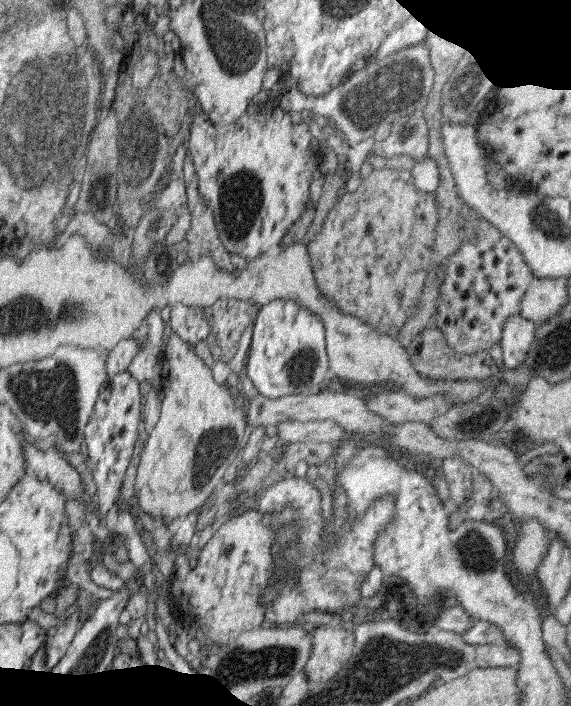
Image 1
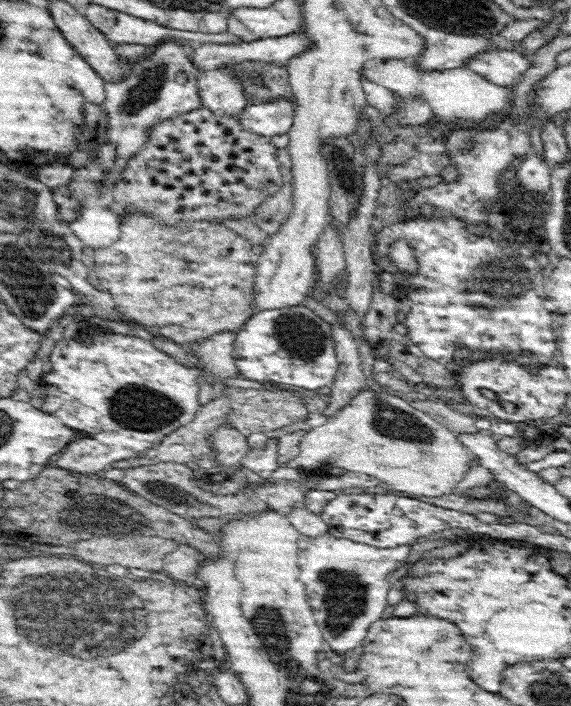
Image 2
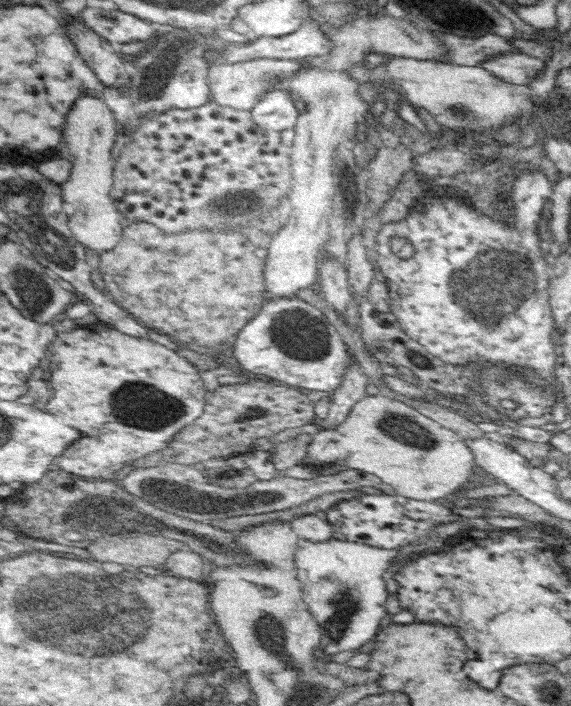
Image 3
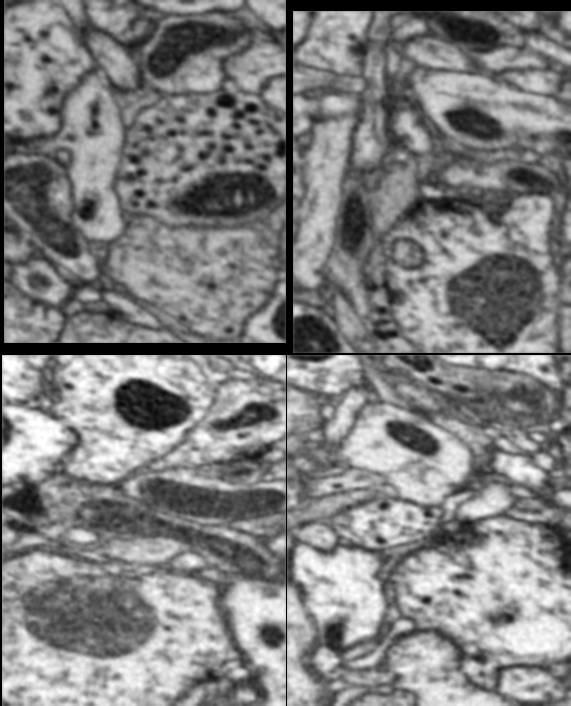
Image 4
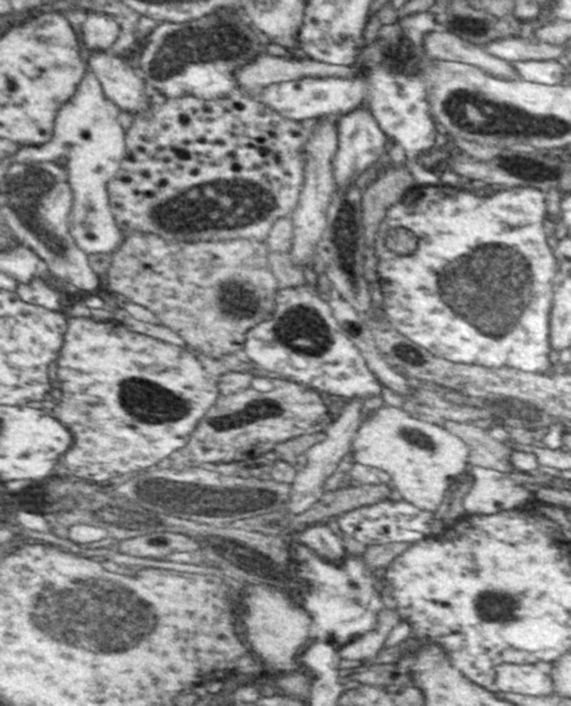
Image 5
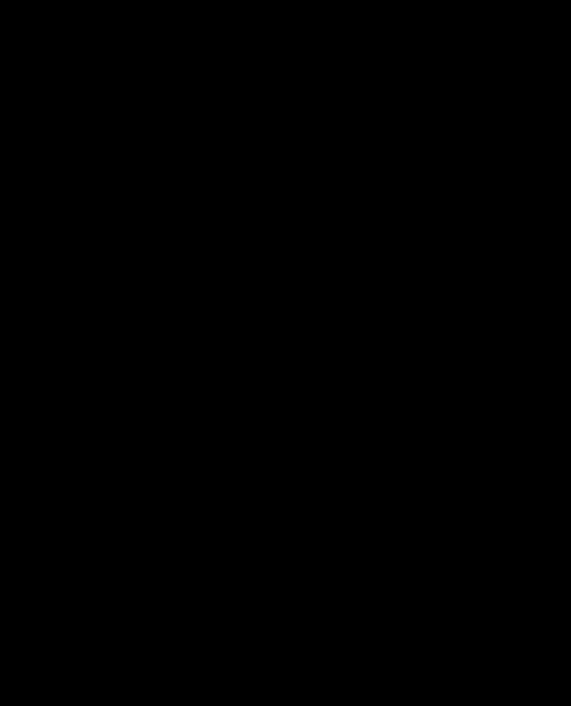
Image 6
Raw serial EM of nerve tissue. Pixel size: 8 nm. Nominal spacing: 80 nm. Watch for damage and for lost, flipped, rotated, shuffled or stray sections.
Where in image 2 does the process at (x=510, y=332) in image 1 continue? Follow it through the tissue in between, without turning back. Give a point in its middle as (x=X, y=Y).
(x=276, y=118)

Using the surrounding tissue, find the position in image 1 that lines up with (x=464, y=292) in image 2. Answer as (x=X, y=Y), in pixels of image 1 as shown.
(x=332, y=536)

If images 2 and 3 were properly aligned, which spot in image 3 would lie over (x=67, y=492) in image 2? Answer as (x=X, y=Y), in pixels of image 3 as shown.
(x=67, y=492)

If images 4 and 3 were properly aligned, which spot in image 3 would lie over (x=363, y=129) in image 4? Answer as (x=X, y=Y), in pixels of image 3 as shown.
(x=356, y=119)

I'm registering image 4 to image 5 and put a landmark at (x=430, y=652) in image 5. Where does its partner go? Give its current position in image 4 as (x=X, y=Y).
(x=431, y=654)

